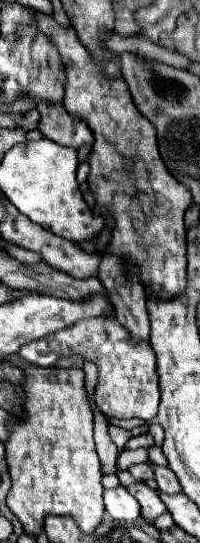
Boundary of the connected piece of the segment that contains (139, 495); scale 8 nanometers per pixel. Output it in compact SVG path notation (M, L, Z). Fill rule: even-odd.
M135 483L135 485L127 487L127 491L139 501L139 505L141 505L141 515L145 517L145 521L155 523L157 517L161 517L161 515L165 513L165 505L163 505L163 501L159 499L157 491L145 487L145 483Z

